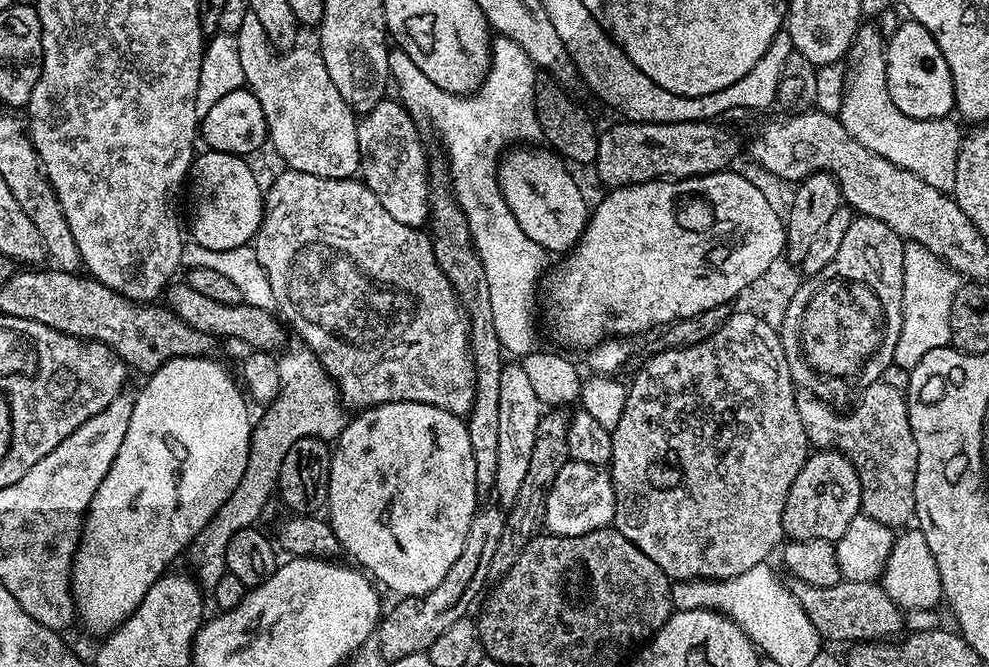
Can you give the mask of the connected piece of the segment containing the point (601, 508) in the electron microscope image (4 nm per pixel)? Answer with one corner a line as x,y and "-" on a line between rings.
569,459
565,462
548,491
543,527
554,536
581,536
599,528
607,528
615,519
616,495
609,475
584,461

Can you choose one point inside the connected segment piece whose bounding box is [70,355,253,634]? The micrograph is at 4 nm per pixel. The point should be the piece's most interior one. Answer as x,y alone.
186,448

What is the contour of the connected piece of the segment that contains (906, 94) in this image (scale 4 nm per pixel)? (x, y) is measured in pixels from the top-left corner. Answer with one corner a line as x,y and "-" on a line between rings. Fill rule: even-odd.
905,20
885,45
887,58
887,89
891,101
908,117
919,120
943,119
955,107
953,80
937,40
920,23

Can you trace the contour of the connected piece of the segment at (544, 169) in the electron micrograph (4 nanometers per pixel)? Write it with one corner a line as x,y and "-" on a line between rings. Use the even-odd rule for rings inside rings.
516,146
513,147
516,148
513,152
505,151
495,170
496,183
504,196
506,206
510,206
518,226
522,226
524,233
545,253
560,252
559,254
562,254
571,249
583,235
590,208
589,205
584,205
584,192
580,189
579,182
572,177
573,169
555,151
547,147
544,147
545,149
534,147
538,146

